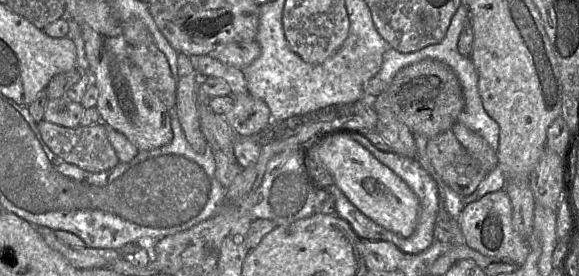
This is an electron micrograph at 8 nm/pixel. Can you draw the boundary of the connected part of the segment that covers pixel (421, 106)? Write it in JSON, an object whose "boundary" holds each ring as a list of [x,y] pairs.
{"boundary":[[[425,59],[403,68],[389,87],[377,97],[370,98],[370,102],[379,115],[394,116],[414,136],[427,140],[450,131],[458,122],[464,107],[463,93],[456,74],[447,64],[435,59]]]}

